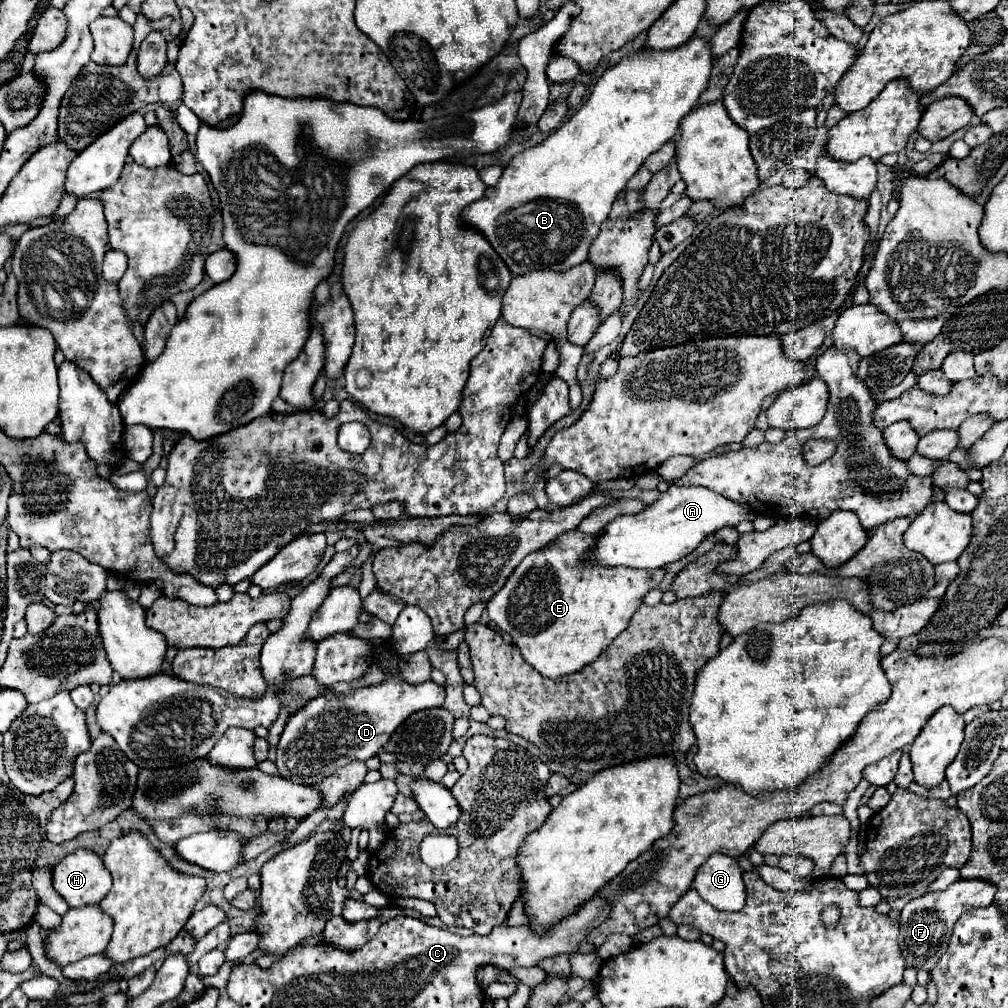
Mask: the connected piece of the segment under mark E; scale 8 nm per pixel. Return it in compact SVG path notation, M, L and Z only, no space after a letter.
M568 531L560 535L552 545L542 547L522 559L522 563L508 577L506 585L488 601L486 611L502 631L510 633L514 645L522 651L522 657L544 677L564 677L580 671L592 663L604 647L608 647L630 623L644 595L658 587L666 569L628 569L628 567L600 567L592 561L582 561L582 549L596 547L596 537L582 531Z

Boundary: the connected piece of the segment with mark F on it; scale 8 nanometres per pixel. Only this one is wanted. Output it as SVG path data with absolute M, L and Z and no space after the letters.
M960 879L952 883L946 891L924 893L922 897L906 903L906 907L902 909L900 935L898 935L900 951L902 951L902 957L906 959L906 965L914 969L930 971L938 963L940 955L946 951L948 941L952 937L954 923L960 919L960 915L976 907L988 907L994 899L994 893L996 889L988 883L982 883L980 879L970 879L970 881Z

